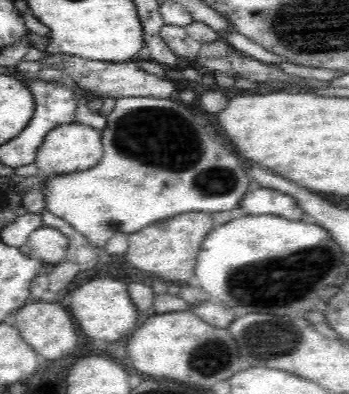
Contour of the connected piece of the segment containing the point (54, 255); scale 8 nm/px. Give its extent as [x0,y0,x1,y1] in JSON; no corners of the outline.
[26,226,69,263]

